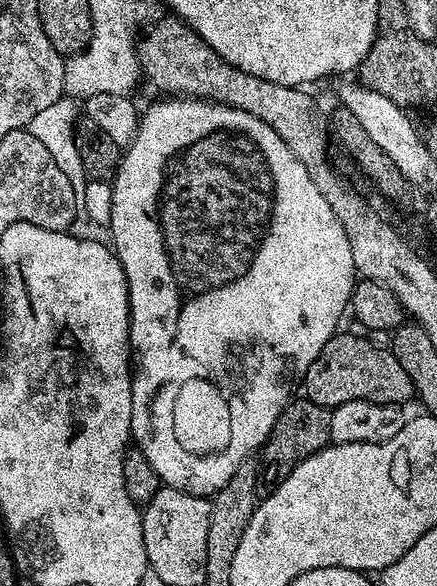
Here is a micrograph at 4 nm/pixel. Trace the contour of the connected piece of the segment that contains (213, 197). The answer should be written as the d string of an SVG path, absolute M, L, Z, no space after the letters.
M169 96L164 100L166 102L155 103L149 111L146 112L145 110L140 115L140 129L134 138L130 140L129 145L124 147L117 174L111 180L113 184L111 220L109 221L111 231L113 230L111 246L118 260L123 264L123 272L127 276L127 288L129 289L129 345L135 355L135 369L132 371L131 424L133 425L133 433L131 438L141 449L143 456L147 456L151 468L155 468L155 472L161 477L164 485L179 488L183 492L212 496L219 492L219 488L223 488L223 484L227 484L227 480L231 480L231 476L235 476L235 472L250 456L256 455L264 446L271 428L275 428L275 420L279 420L279 416L285 411L286 406L294 397L293 385L296 382L298 385L304 379L307 368L311 368L315 356L319 356L319 352L323 352L323 344L327 344L327 340L331 340L333 335L338 333L340 326L337 325L340 324L341 317L347 314L351 306L355 271L351 260L351 244L347 244L347 232L343 232L343 224L339 224L331 204L327 204L327 200L323 200L319 188L315 188L307 168L303 168L303 164L295 156L295 152L291 152L291 148L287 148L287 144L283 144L279 132L275 132L275 128L271 128L271 124L259 120L259 116L253 116L251 112L243 112L239 108L224 106L218 102L206 102L203 98Z

